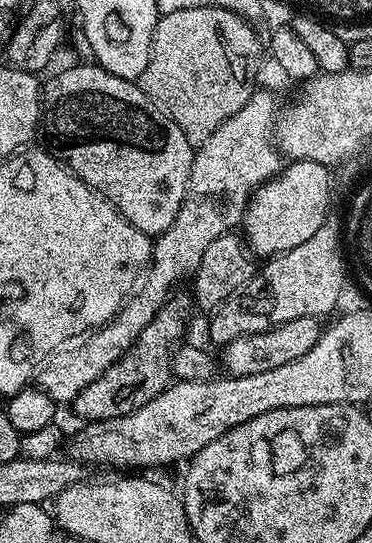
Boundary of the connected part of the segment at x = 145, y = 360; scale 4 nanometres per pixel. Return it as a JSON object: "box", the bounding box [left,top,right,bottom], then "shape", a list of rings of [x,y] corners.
{"box":[72,291,192,422],"shape":[[[175,291],[156,310],[156,318],[144,326],[138,341],[121,356],[116,363],[108,366],[96,382],[84,386],[80,394],[72,402],[72,409],[82,422],[95,420],[111,420],[120,418],[124,414],[132,414],[132,410],[140,410],[152,398],[156,398],[172,383],[172,350],[183,343],[182,335],[186,332],[186,323],[192,312],[192,296],[189,291]]]}

